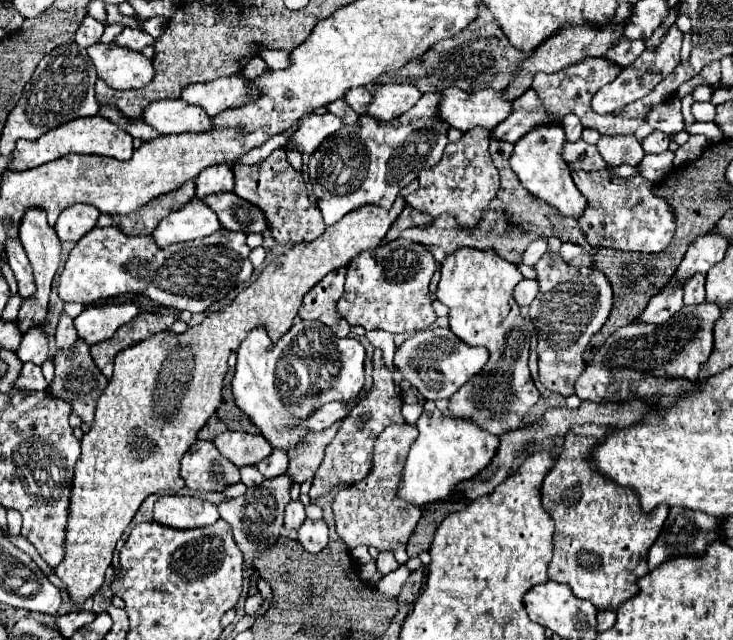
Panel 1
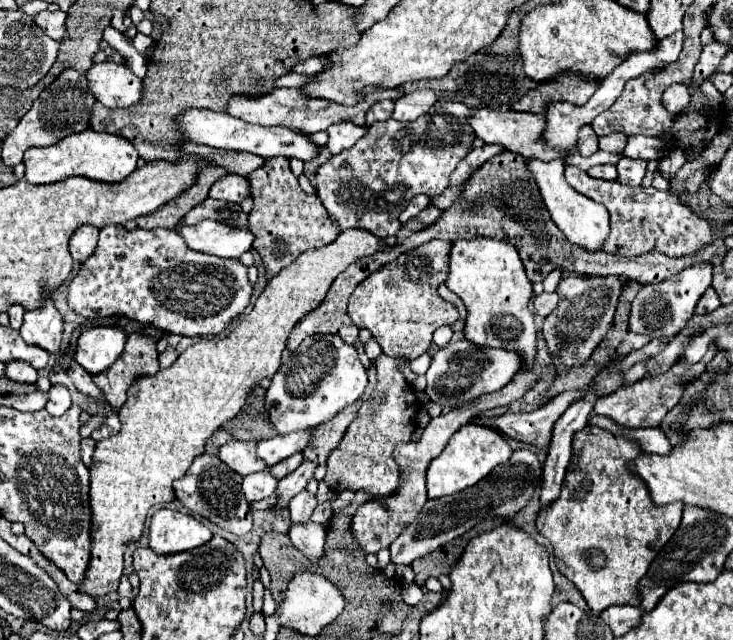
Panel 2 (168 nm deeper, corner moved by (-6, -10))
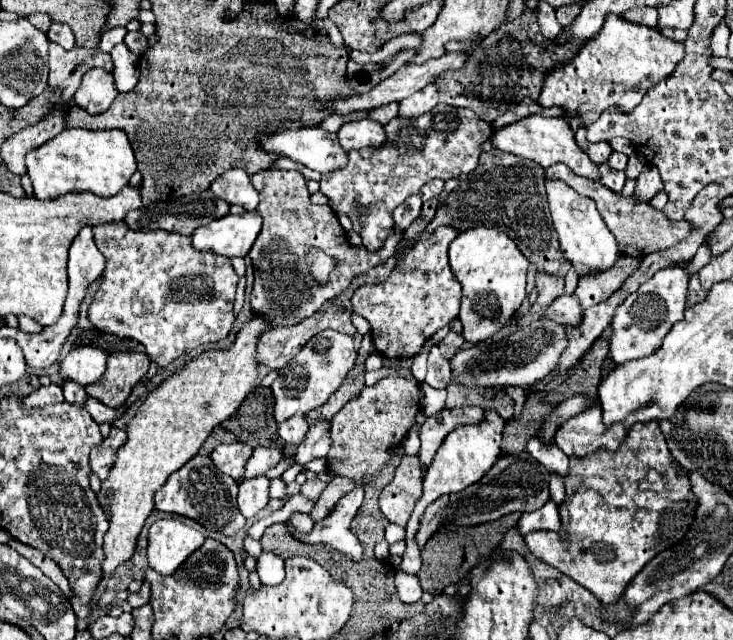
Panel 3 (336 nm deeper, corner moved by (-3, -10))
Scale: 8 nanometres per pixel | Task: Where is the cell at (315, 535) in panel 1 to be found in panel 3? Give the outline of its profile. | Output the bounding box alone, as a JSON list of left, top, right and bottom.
[287,513,313,533]

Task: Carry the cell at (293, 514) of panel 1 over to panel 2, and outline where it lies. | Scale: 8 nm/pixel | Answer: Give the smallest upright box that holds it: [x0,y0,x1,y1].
[288,491,318,523]

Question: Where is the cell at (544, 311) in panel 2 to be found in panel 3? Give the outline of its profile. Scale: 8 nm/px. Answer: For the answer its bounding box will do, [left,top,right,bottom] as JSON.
[543,295,583,325]

